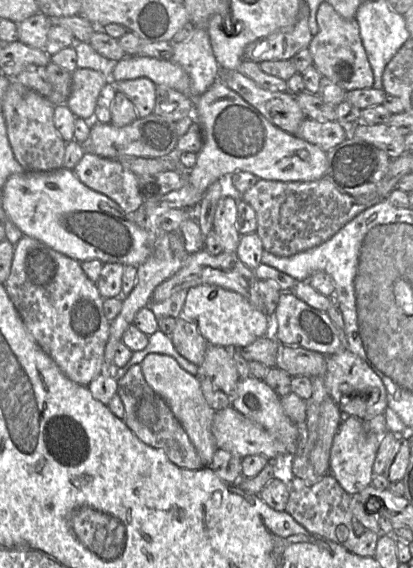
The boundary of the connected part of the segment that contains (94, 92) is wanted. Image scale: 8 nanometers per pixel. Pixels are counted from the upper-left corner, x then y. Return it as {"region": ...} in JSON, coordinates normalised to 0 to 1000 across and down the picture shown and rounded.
{"region":[[[182,121],[174,129],[174,158],[160,185],[184,206],[228,210],[237,171],[264,141],[266,137],[225,121]]]}

